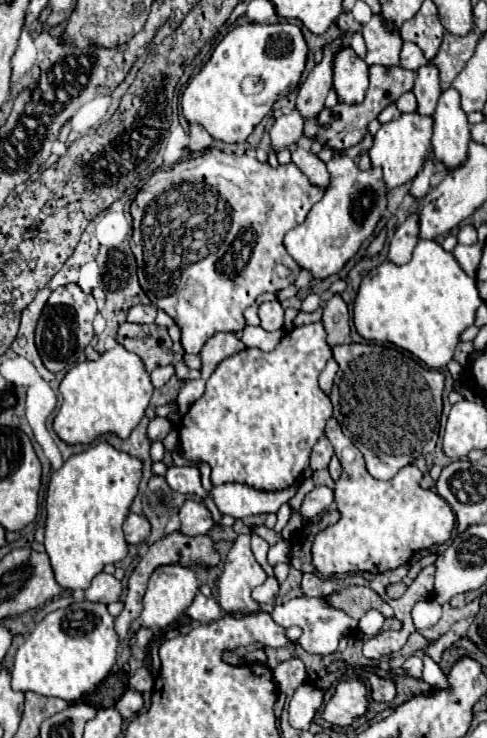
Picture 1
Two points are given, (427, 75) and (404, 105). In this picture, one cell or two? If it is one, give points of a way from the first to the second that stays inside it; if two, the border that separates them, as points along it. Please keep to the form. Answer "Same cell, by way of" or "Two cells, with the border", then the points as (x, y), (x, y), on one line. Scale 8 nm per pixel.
Two cells, with the border (412, 91), (414, 93), (414, 96), (417, 98), (416, 111)

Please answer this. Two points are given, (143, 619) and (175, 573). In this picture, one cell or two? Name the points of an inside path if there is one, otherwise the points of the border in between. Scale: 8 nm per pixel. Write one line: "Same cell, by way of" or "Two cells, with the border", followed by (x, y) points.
Same cell, by way of (171, 599)

